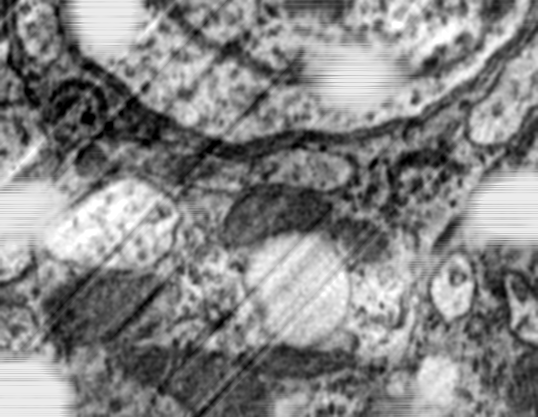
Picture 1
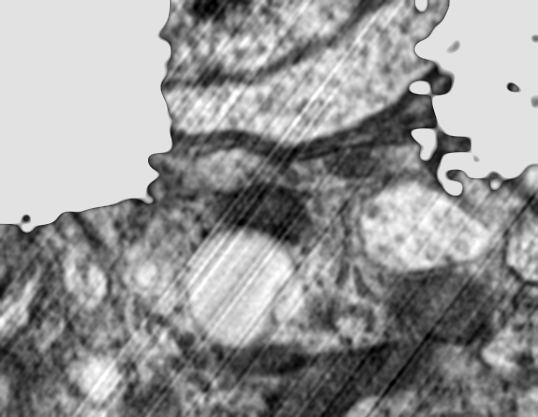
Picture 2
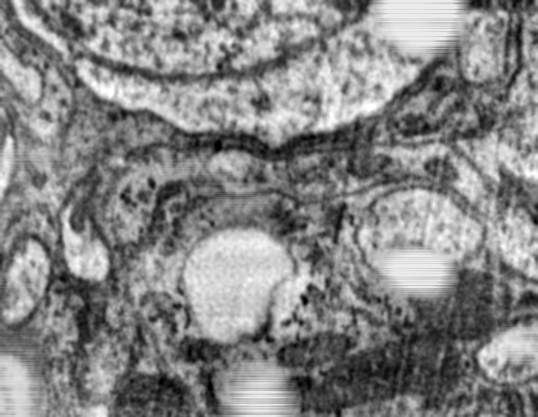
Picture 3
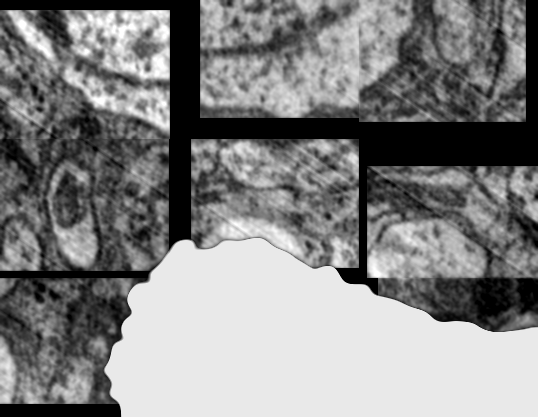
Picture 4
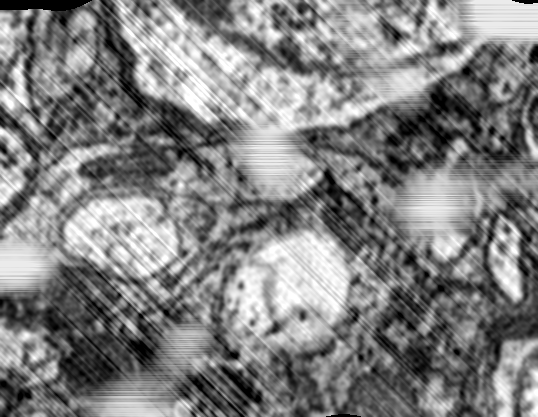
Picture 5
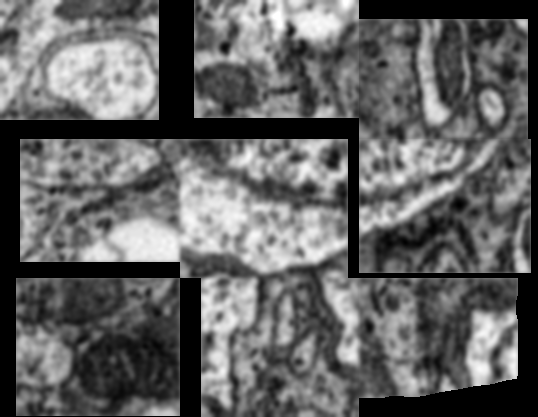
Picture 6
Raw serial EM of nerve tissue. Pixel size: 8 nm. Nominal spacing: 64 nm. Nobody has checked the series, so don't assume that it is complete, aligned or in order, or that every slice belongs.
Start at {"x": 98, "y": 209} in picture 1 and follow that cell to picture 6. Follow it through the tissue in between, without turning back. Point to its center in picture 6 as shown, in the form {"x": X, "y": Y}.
{"x": 111, "y": 80}

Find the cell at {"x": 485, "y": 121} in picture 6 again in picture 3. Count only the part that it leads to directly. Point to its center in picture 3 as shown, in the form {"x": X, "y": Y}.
{"x": 29, "y": 274}

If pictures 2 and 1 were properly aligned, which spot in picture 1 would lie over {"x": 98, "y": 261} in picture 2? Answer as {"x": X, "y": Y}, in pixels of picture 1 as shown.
{"x": 439, "y": 261}

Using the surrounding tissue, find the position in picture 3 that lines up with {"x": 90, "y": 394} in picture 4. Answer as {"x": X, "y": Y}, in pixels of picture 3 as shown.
{"x": 112, "y": 407}

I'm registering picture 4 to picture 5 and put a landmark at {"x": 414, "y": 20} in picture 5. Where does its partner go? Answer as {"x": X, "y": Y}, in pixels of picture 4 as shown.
{"x": 113, "y": 30}

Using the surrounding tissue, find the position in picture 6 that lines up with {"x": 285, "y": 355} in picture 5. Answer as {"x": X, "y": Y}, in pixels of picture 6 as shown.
{"x": 299, "y": 56}

